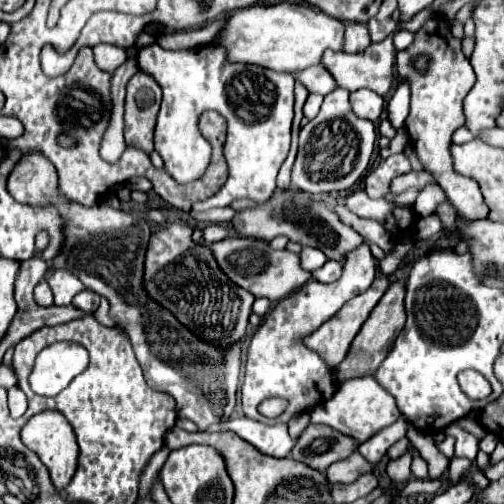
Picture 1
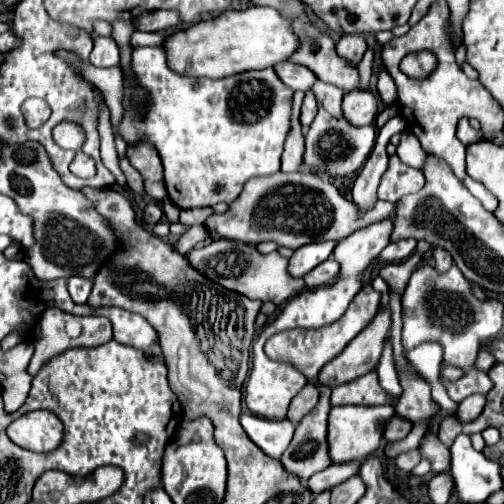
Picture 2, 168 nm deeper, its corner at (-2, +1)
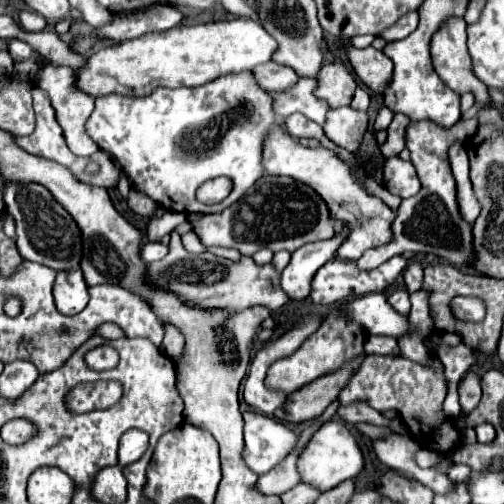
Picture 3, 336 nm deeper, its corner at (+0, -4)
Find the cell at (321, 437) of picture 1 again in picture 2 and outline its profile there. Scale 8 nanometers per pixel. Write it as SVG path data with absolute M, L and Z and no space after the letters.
M314 377L308 381L310 384L314 384L320 392L320 402L316 404L316 408L312 412L308 412L300 424L296 426L296 432L294 432L294 438L292 438L292 444L290 448L284 452L282 456L282 466L286 472L290 474L296 474L300 480L308 480L312 474L328 468L332 464L330 456L328 456L328 443L327 443L327 425L328 415L331 410L330 396L331 388L328 386L322 386L318 382L318 378Z

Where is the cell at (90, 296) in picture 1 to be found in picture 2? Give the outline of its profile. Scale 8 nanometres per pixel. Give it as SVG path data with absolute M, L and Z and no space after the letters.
M82 276L68 278L68 292L70 292L70 298L76 304L86 304L90 290L92 290L92 282L90 280L84 280Z

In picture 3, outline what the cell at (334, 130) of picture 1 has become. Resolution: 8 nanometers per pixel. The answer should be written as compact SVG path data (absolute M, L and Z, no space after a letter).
M300 77L298 85L294 89L288 89L286 93L272 93L274 97L274 111L278 115L290 115L290 113L304 113L308 119L316 121L318 125L326 123L326 113L330 111L330 105L314 95L314 89L318 83L314 79Z

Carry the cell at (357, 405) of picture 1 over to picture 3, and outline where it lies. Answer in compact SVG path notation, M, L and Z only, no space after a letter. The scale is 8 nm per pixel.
M336 415L330 419L314 437L310 439L310 445L302 451L302 461L298 461L298 469L302 473L302 481L310 485L318 485L318 491L328 491L336 487L338 483L356 477L364 469L364 455L358 445L358 439L350 433L346 423Z

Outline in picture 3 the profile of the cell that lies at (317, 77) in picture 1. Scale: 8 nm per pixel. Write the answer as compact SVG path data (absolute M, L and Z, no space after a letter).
M268 61L266 65L258 65L258 69L254 69L254 75L258 77L260 85L272 93L282 93L298 83L298 75L294 69L278 65L274 61Z

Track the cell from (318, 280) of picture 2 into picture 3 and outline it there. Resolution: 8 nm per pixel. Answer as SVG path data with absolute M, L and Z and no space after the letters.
M396 255L392 259L388 259L386 263L382 263L378 269L372 271L362 271L356 267L356 263L346 263L346 261L328 261L326 265L322 265L314 279L312 279L312 289L310 289L310 299L318 305L330 305L336 301L342 301L346 297L358 297L358 295L366 295L370 291L384 291L390 283L394 283L394 279L400 275L400 271L406 267L406 259L402 255Z

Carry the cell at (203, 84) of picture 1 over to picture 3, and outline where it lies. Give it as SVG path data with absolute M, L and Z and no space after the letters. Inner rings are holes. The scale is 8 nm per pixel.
M238 73L218 77L218 81L210 81L210 85L202 87L156 87L146 97L130 97L120 93L100 95L96 99L94 113L86 123L86 131L102 151L110 153L122 165L122 171L128 175L132 185L152 197L164 209L178 213L222 213L264 175L262 149L266 135L276 123L278 119L270 93L258 85L252 73ZM220 175L232 179L232 193L218 205L204 205L196 201L196 189L204 181Z

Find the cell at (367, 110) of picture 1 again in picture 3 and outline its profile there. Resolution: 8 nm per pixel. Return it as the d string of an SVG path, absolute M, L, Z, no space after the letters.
M350 105L330 109L324 125L324 133L328 135L328 139L332 139L336 145L352 153L360 147L366 131L368 131L368 113L356 111Z

